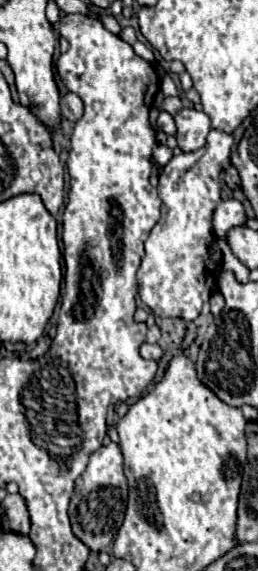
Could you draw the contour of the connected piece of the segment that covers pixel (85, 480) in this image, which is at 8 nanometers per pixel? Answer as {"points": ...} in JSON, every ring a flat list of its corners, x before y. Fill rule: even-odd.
{"points":[[110,443,90,455,86,471,76,481,76,489,68,507,74,535,92,551,102,551,104,547,108,547,124,521,126,499,128,499,128,483,124,475,122,451,116,443]]}

